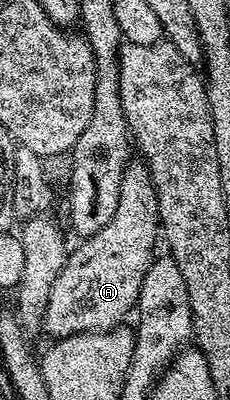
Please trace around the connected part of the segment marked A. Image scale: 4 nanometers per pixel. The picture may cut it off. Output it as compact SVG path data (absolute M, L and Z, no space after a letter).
M130 161L123 173L123 185L119 187L115 217L90 239L81 239L78 247L68 252L59 277L55 277L51 297L47 297L43 331L53 335L54 340L88 331L108 331L118 326L128 311L130 314L136 308L143 277L158 250L158 213L157 190L148 166L141 161Z

